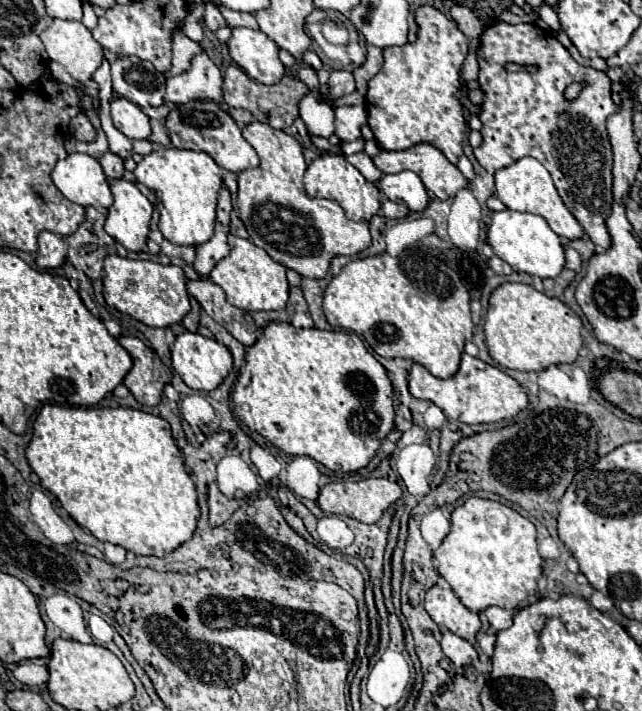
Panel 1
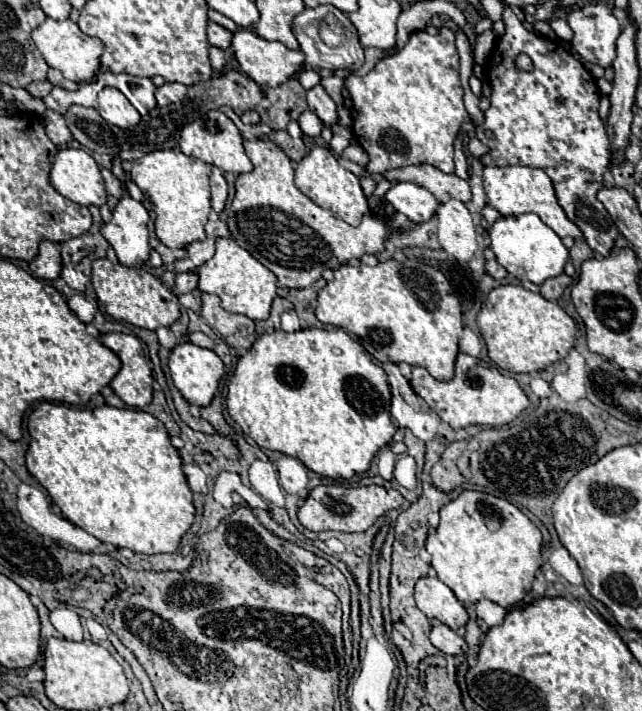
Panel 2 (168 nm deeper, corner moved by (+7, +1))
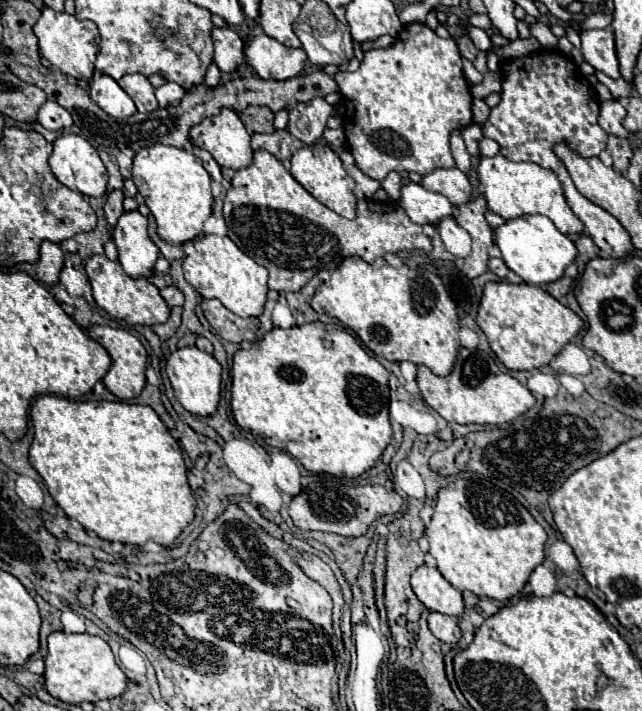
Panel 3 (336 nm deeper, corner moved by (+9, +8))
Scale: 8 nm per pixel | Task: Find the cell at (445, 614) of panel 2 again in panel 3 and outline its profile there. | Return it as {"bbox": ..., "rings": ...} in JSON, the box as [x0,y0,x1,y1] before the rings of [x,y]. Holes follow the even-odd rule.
{"bbox":[412,564,464,618],"rings":[[[426,564],[418,566],[412,574],[412,590],[418,600],[432,612],[442,612],[458,618],[464,612],[462,592],[456,590],[436,568]]]}

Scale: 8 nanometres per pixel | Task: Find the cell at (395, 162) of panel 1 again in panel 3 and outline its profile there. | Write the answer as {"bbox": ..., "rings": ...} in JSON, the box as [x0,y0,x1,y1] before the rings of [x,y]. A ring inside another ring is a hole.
{"bbox":[420,168,472,206],"rings":[[[458,168],[434,170],[426,176],[422,176],[420,184],[430,192],[444,194],[454,206],[460,206],[460,204],[468,202],[470,194],[472,194],[472,186],[470,186],[466,174],[460,172]]]}

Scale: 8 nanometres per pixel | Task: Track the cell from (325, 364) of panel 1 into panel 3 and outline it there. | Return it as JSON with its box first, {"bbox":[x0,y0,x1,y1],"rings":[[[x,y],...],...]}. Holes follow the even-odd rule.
{"bbox":[230,322,392,478],"rings":[[[310,322],[286,330],[272,328],[250,348],[242,348],[234,354],[230,406],[242,430],[292,454],[306,470],[356,478],[376,464],[392,440],[392,426],[388,420],[388,378],[390,372],[370,356],[344,326]]]}

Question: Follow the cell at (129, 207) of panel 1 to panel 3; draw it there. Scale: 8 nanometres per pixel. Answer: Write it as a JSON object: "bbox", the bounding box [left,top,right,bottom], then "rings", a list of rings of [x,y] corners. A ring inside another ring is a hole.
{"bbox":[112,210,160,276],"rings":[[[132,210],[124,212],[112,230],[112,238],[118,246],[118,260],[128,276],[152,276],[154,262],[160,256],[146,228],[146,216]]]}

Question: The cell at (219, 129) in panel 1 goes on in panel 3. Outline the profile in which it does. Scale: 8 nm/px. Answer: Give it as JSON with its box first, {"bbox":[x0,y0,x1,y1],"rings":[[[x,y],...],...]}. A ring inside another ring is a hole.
{"bbox":[190,108,252,170],"rings":[[[222,108],[216,116],[208,116],[190,128],[190,144],[208,150],[222,168],[240,170],[252,164],[250,134],[238,114]]]}

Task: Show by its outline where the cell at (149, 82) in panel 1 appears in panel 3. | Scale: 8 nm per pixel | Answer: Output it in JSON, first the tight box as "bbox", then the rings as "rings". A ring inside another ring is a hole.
{"bbox":[118,74,158,112],"rings":[[[124,74],[118,80],[118,84],[134,100],[134,104],[140,112],[152,112],[158,108],[154,88],[144,74]]]}

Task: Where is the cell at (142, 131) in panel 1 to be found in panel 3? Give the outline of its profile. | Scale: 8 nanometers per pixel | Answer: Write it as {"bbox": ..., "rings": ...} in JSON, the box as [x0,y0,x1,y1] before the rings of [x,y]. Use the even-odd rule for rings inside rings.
{"bbox":[90,74,136,118],"rings":[[[102,74],[90,82],[90,98],[112,118],[128,118],[136,112],[132,98],[108,74]]]}

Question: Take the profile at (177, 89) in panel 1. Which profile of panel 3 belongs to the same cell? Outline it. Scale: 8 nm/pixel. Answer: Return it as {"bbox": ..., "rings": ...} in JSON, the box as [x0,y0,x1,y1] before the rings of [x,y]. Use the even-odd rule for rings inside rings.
{"bbox":[156,82,184,106],"rings":[[[166,82],[162,86],[156,88],[156,98],[158,98],[158,104],[160,106],[172,106],[172,104],[178,104],[184,96],[184,88],[176,82]]]}

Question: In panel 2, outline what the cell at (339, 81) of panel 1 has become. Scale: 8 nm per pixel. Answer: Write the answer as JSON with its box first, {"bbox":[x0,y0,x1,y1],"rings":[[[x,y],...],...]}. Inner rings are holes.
{"bbox":[308,85,338,127],"rings":[[[316,85],[314,89],[308,91],[308,109],[318,115],[318,119],[326,125],[332,127],[338,123],[338,113],[336,113],[336,103],[330,99],[330,95],[324,91],[322,85]]]}

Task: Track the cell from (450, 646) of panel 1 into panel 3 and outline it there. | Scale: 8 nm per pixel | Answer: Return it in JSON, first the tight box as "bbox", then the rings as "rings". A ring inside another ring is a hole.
{"bbox":[428,612,462,644],"rings":[[[430,612],[428,626],[430,626],[430,632],[446,644],[456,644],[462,638],[458,622],[452,616],[446,616],[446,614],[440,614],[440,612]]]}

